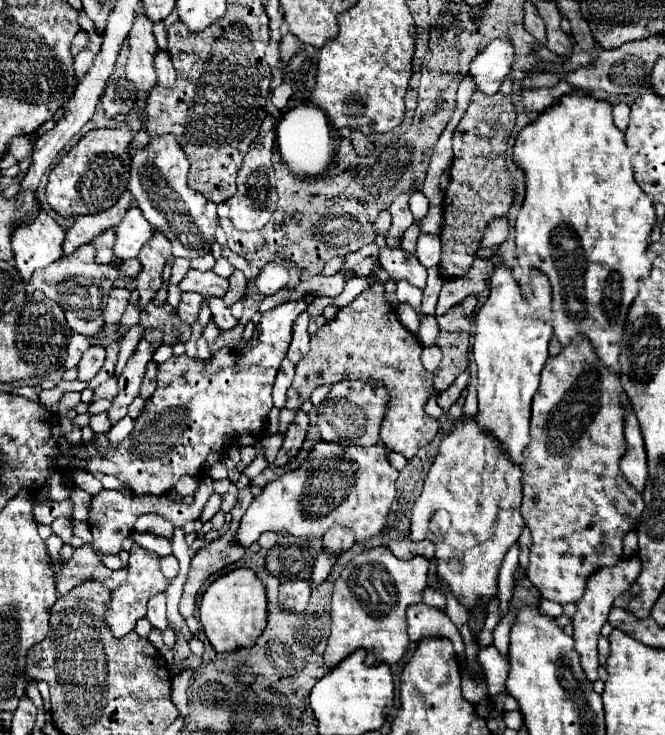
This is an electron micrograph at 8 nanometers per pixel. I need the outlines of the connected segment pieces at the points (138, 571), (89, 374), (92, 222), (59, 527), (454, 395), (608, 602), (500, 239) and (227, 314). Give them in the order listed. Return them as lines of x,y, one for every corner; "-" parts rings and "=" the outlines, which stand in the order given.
133,546
129,550
129,566
127,566
127,580
115,588
111,592
111,602
107,606
107,610
103,612
103,622
111,628
111,634
115,638
123,638
127,636
139,618
145,618
145,612
147,612
147,602
149,598
153,598
155,594
159,592
165,592
167,588
167,578
163,576
161,568
159,568
159,556
149,552
149,550
143,550
141,546
=
99,344
91,346
83,356
81,356
81,362
77,364
77,380
83,380
83,382
89,382
101,368
103,368
103,362
105,362
105,348
101,348
=
125,192
117,200
117,204
113,208
109,208
109,210
105,210
101,214
79,216
75,220
73,228
67,232
63,254
65,256
73,254
77,248
81,248
83,244
93,242
105,230
115,228
123,220
123,216
129,210
129,206
131,206
131,194
=
59,516
59,518
55,518
55,520
51,522
51,528
53,528
53,532
55,532
65,544
71,542
71,538
73,538
73,524
71,524
71,518
69,518
69,516
=
465,370
459,378
455,378
455,382
443,394
437,396
437,402
445,412
457,402
457,398
461,396
461,390
467,386
467,382
469,382
469,370
=
633,556
631,560
619,560
619,564
615,564
613,568
601,568
601,572
595,572
589,580
587,580
587,588
583,598
577,602
577,614
573,616
573,640
575,640
575,648
581,656
581,668
585,670
585,676
589,678
589,682
597,680
597,638
601,634
601,626
607,622
609,610
613,606
613,600
625,592
625,588
629,588
629,584
633,584
633,580
637,578
637,572
641,568
637,568
637,556
=
501,218
501,220
495,220
493,224
489,224
489,228
485,230
485,240
483,240
483,246
499,246
507,240
509,236
509,224
507,224
507,218
=
209,298
209,300
211,300
211,314
213,314
215,324
217,324
221,330
235,328
235,326
237,326
237,320
233,318
231,310
227,310
227,308
225,308
223,298

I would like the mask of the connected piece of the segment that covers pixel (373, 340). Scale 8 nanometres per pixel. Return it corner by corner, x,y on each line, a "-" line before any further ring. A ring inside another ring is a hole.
373,282
311,338
311,350
301,364
297,364
295,380
287,392
287,408
301,408
321,384
335,384
341,380
381,380
391,396
387,418
381,426
381,442
389,450
411,460
439,432
439,420
429,418
423,410
435,390
431,374
421,364
421,350
423,346
417,336
399,322
397,310
385,302
383,284

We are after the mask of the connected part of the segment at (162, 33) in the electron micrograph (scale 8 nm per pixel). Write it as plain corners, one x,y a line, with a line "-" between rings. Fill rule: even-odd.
155,22
153,25
153,32
158,46
163,46
163,50
169,54
169,46
167,46
167,33
164,22

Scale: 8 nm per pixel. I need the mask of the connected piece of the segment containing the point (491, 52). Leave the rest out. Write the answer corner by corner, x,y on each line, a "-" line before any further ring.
509,34
493,40
489,48
485,48
485,52
481,52
469,68
469,74
473,76
477,88
485,94
499,92
503,78
513,66
513,56
515,48
509,40

